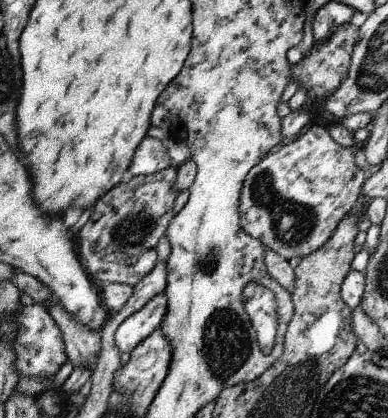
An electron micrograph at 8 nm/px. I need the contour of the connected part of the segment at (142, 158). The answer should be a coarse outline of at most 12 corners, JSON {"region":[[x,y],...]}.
{"region":[[145,137],[129,179],[159,173],[173,165],[159,139]]}

